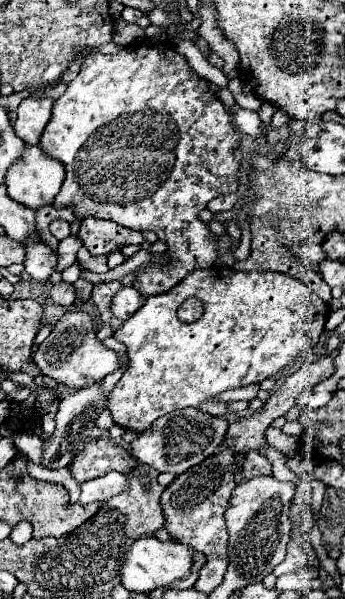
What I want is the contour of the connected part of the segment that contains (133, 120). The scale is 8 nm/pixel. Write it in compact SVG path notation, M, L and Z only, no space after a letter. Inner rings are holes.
M140 41L116 55L94 51L84 57L78 77L70 81L66 93L54 101L52 117L38 145L46 155L66 167L66 179L54 201L56 209L72 207L78 219L98 217L136 231L150 229L166 241L172 261L144 267L144 273L134 281L140 293L160 295L176 287L188 273L210 269L216 263L216 235L210 233L198 215L210 199L238 189L240 171L234 155L238 141L240 135L234 133L230 115L210 83L198 77L170 43L166 47L166 43Z

